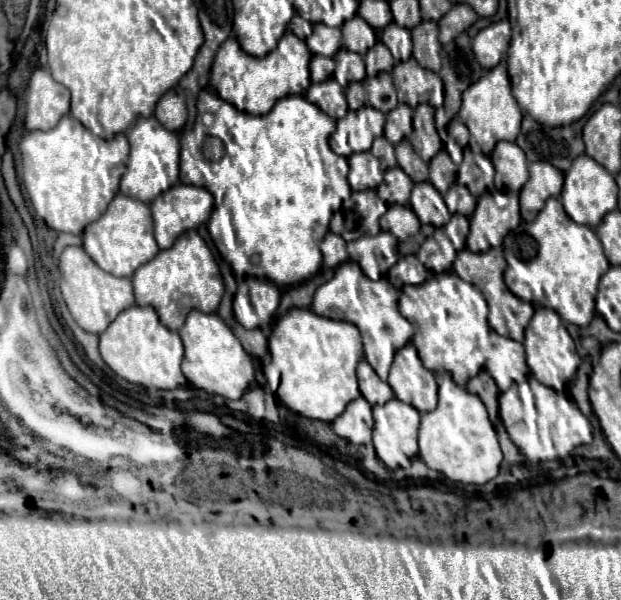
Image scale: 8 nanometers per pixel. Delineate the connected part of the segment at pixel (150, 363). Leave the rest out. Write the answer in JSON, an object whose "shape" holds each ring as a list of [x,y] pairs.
{"shape":[[[132,306],[124,310],[102,334],[100,334],[100,354],[102,360],[124,380],[132,384],[142,384],[144,388],[156,390],[174,390],[178,386],[186,386],[188,380],[180,370],[180,362],[184,356],[182,340],[176,330],[166,328],[156,310],[146,306]]]}

